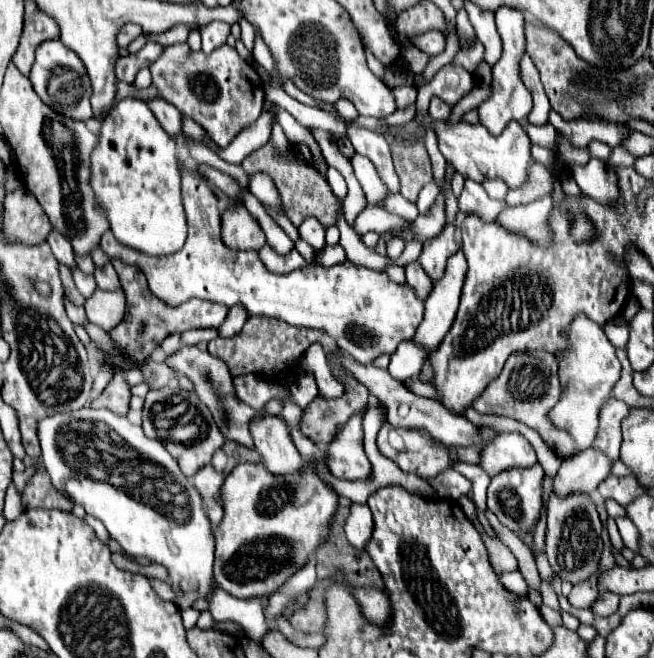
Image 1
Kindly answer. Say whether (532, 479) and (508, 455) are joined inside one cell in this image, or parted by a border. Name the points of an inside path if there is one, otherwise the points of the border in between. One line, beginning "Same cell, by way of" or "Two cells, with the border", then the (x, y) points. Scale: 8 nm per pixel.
Two cells, with the border (491, 477), (494, 477), (496, 474), (499, 474), (500, 472), (507, 470), (508, 468), (529, 468), (530, 466), (534, 466), (534, 464), (538, 463)

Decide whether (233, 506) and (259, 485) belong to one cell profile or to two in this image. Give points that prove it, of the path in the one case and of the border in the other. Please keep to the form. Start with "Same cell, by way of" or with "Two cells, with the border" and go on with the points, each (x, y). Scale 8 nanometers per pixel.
Same cell, by way of (247, 498)

